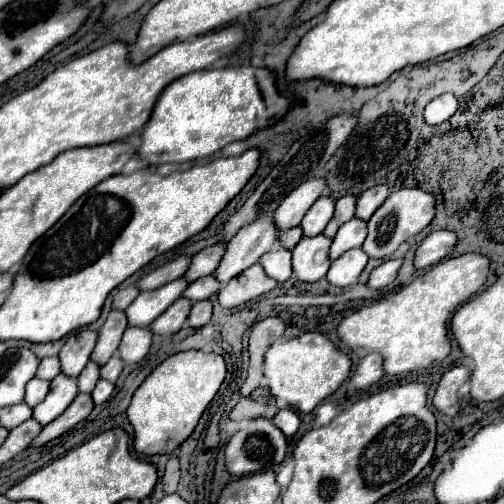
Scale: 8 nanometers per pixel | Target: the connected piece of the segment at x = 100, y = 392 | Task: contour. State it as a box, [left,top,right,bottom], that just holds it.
[93,379,115,403]

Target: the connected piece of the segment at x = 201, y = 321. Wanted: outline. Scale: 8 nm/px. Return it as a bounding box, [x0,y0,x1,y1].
[189,299,211,329]

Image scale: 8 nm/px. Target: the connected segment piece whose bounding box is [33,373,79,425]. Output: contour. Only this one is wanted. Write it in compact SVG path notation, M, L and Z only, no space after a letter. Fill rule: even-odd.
M61 373L59 377L55 377L51 381L51 389L49 389L47 397L33 409L33 419L37 419L41 425L51 423L71 405L71 401L77 397L77 393L79 393L77 379Z

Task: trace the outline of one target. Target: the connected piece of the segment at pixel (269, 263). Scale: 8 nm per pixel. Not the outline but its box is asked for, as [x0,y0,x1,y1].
[259,249,291,283]

